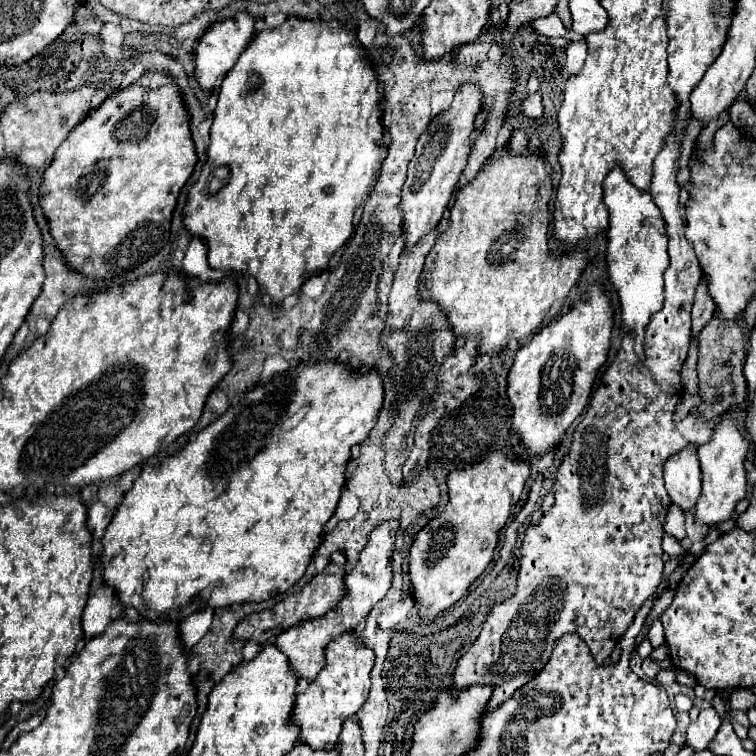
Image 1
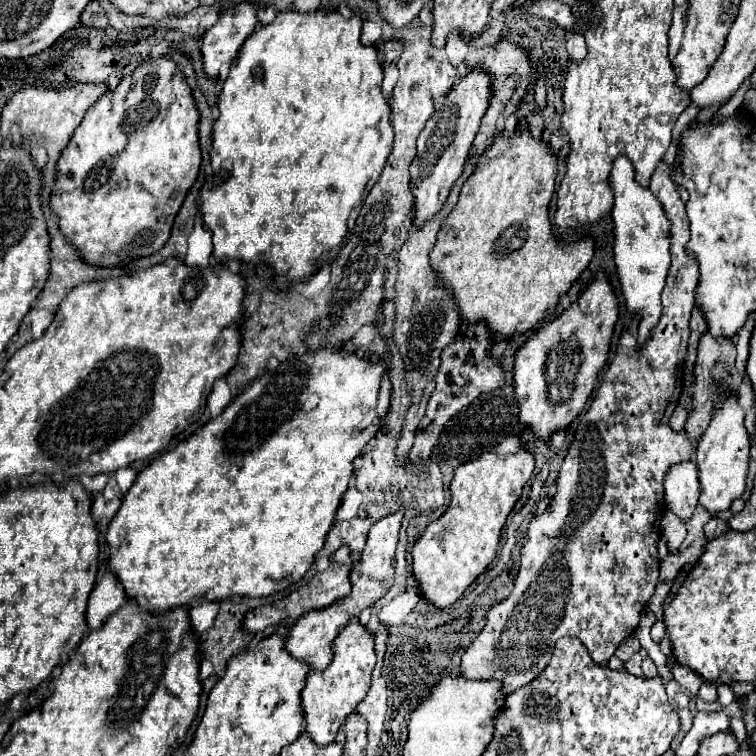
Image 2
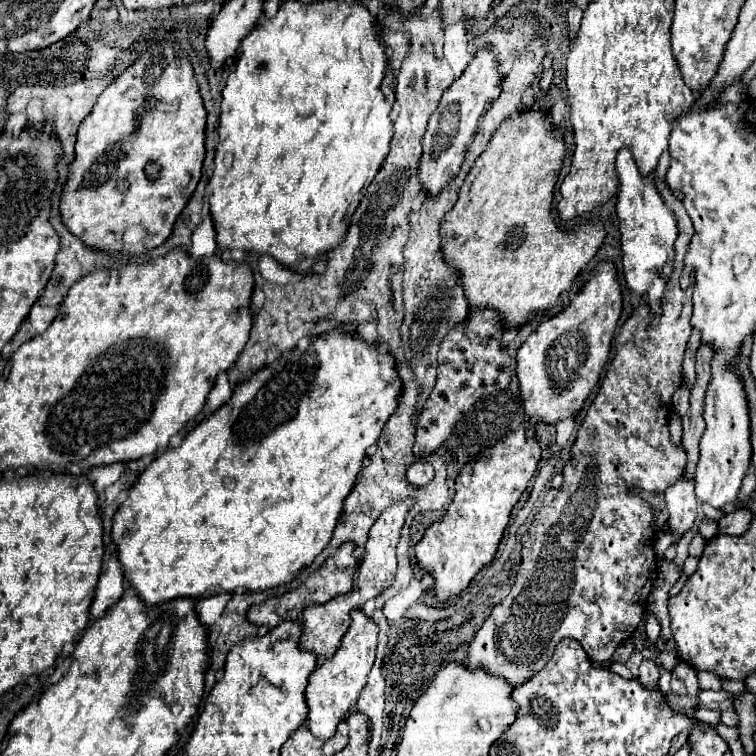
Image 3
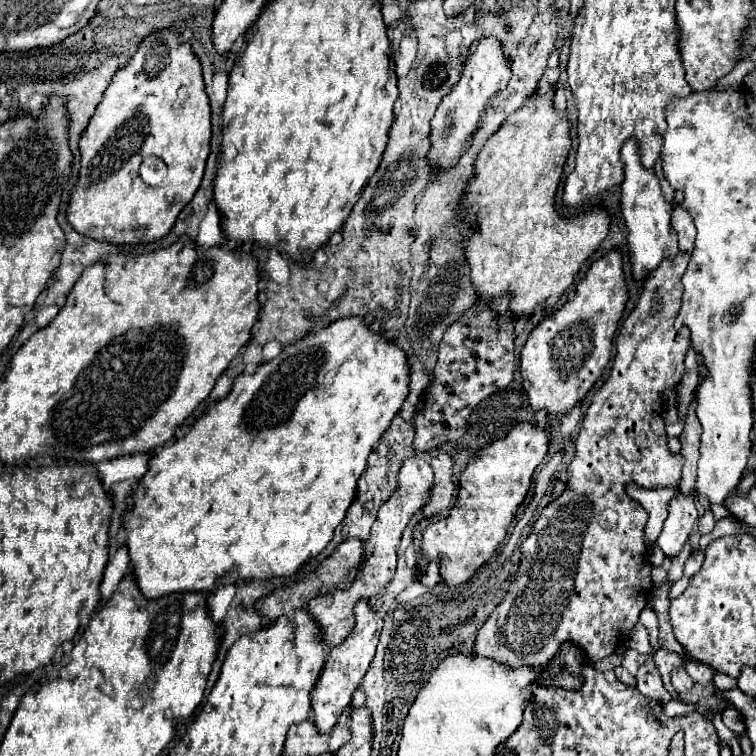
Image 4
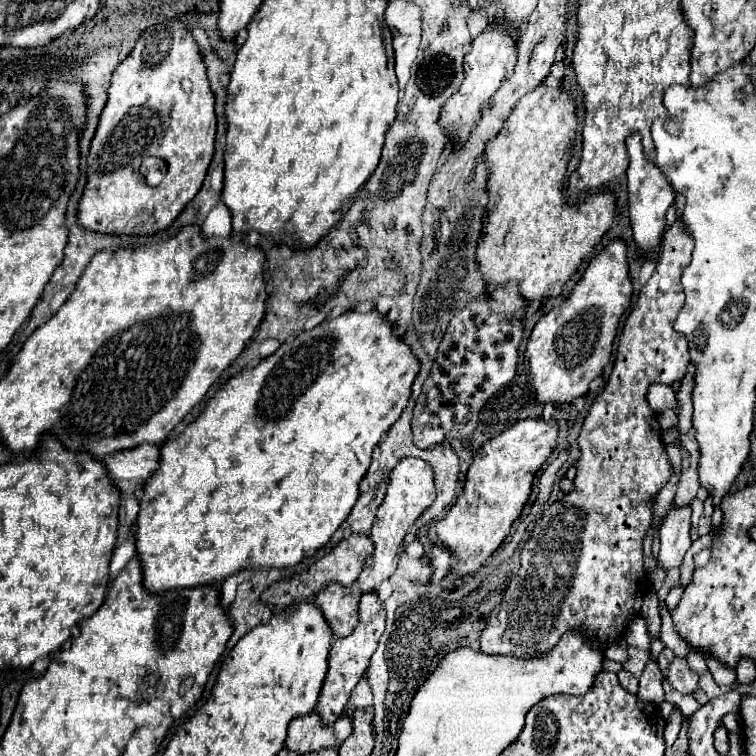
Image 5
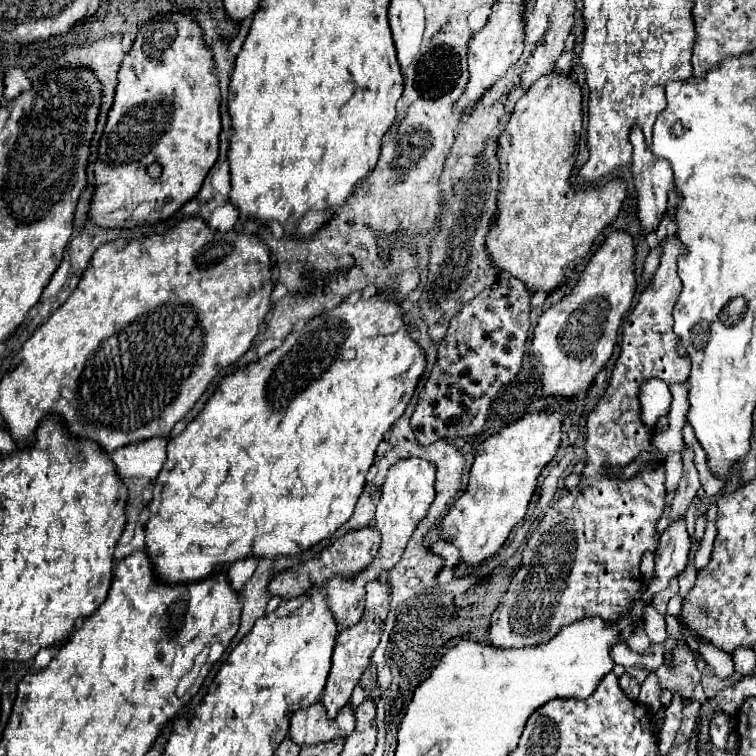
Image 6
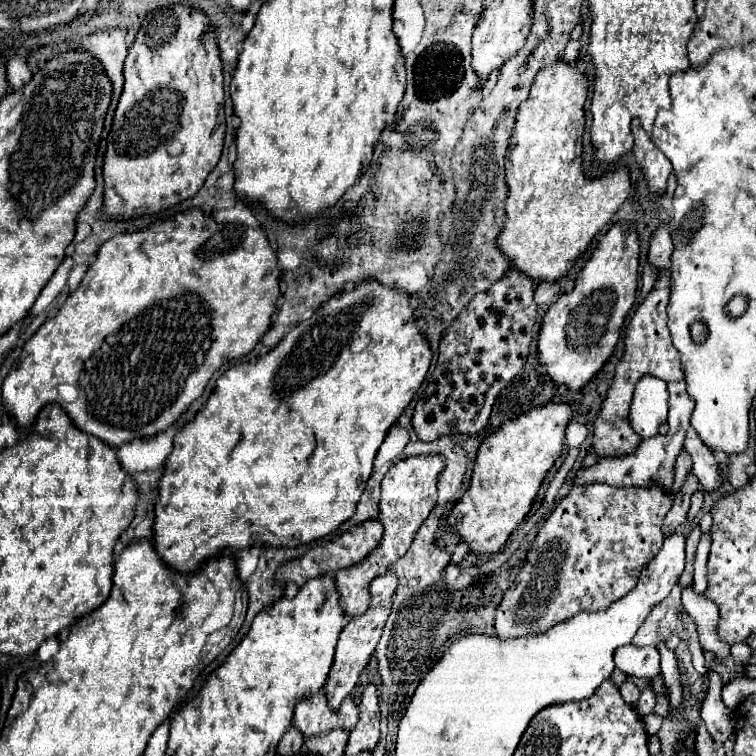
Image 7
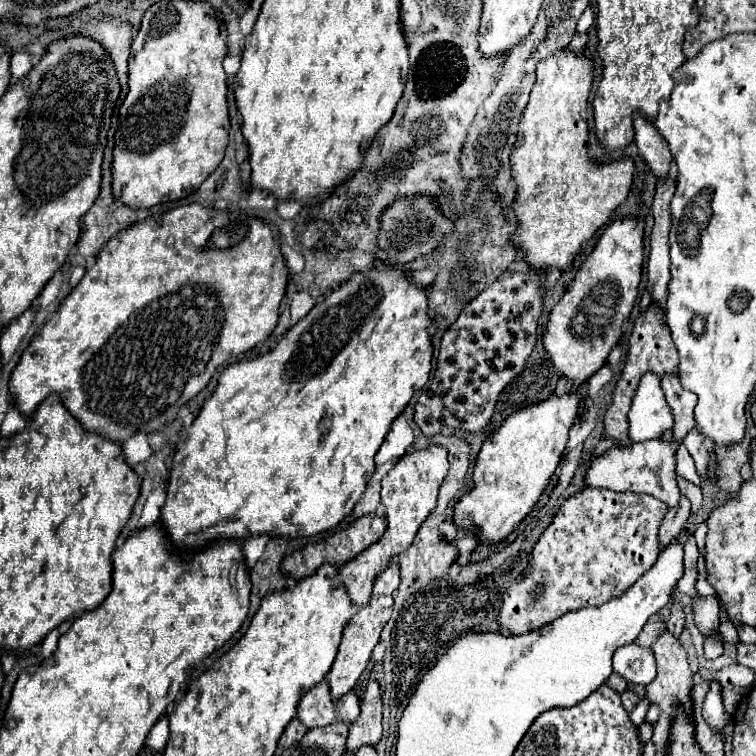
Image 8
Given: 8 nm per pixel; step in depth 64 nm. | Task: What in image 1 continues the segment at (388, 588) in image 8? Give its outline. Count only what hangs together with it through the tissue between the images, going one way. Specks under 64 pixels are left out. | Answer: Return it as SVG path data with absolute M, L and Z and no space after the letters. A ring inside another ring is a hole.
M344 632L326 648L326 666L322 672L296 696L292 720L300 726L300 740L316 750L332 750L346 718L354 716L370 690L370 670L374 666L374 652L364 646L356 632Z

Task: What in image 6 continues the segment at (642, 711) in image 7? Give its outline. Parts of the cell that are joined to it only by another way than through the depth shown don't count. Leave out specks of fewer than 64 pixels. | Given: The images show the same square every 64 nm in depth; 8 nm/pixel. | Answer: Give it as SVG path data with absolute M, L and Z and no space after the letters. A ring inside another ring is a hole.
M650 672L648 674L648 678L644 680L644 684L642 684L642 688L640 688L640 696L638 696L638 702L642 704L642 706L646 706L652 714L654 712L658 712L658 708L660 708L660 686L658 686L658 678L656 678L656 674L654 672Z

